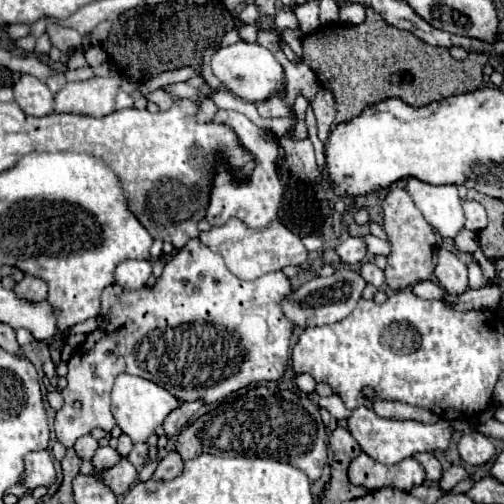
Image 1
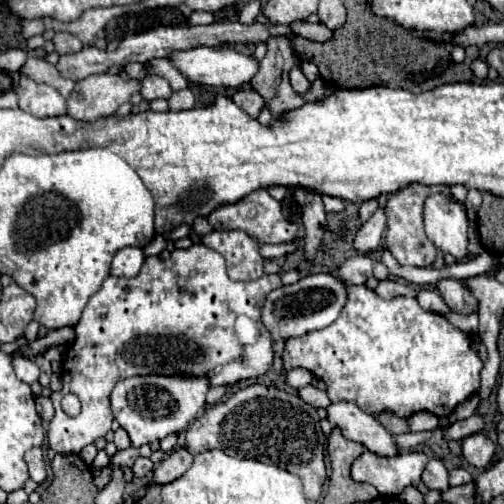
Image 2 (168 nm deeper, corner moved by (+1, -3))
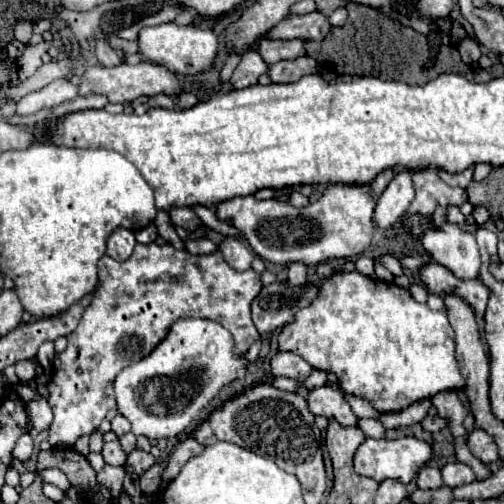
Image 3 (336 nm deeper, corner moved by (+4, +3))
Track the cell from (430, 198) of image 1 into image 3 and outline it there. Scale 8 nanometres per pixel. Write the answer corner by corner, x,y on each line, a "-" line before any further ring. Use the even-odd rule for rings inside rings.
436,208
432,220
440,230
428,230
422,236
426,252
438,264
452,270
456,278
480,278
480,252
474,234
462,232
456,224
448,224
446,208

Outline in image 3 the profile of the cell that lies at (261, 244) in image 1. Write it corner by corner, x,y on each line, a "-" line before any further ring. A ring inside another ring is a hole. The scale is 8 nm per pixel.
226,238
222,244
220,244
220,254
224,256
224,260
228,262
230,268
234,270
248,270
250,264
252,264
252,250
238,238

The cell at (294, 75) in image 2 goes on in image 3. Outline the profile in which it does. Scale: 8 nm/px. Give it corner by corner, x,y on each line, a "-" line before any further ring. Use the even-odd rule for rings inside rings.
264,38
260,44
258,44
258,52
262,56
262,60
272,66
280,60
292,60
292,58
298,58
298,56
304,56
306,50
304,50
304,40
300,38
294,38
294,40
270,40
270,38

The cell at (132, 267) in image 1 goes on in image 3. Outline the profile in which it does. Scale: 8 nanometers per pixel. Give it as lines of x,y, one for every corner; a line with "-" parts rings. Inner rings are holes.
116,228
110,236
108,236
108,242
106,242
108,250
106,254
114,260
126,260
134,246
136,246
136,238
134,238
134,232
128,230
128,228

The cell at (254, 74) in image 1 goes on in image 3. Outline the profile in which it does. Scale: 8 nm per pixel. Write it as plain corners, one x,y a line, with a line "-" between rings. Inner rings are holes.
166,22
160,26
148,26
138,32
138,52
142,60
150,60
156,64
164,64
170,70
184,74
184,76
194,76
200,72
206,72
216,58
218,52
218,38
212,30
200,30
198,26
176,26
174,22

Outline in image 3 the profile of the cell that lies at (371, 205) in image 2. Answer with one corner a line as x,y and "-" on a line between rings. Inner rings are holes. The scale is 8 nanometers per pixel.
388,168
388,170
384,170
384,172
380,172
380,174
376,176
374,186
372,186
372,194
374,194
374,198
376,198
378,194
384,192
384,188
386,188
388,182
394,178
394,174
396,174
396,170
394,170
394,168

